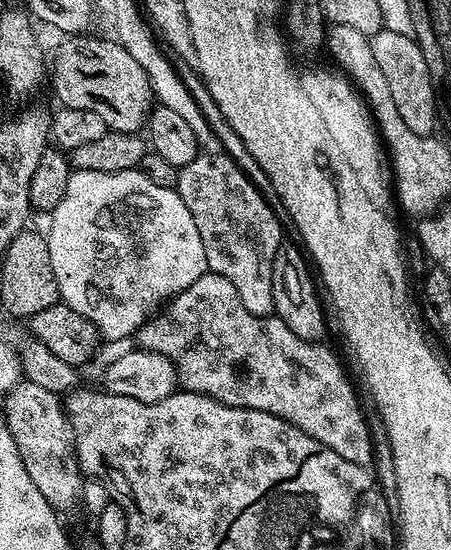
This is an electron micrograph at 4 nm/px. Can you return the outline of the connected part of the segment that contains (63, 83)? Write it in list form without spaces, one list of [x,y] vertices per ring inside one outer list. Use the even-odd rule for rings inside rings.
[[[80,33],[64,38],[59,52],[55,55],[55,64],[49,67],[49,83],[62,106],[69,109],[89,109],[97,113],[101,121],[113,131],[144,130],[147,117],[153,106],[153,96],[149,77],[137,60],[114,38],[90,39],[90,34]]]

